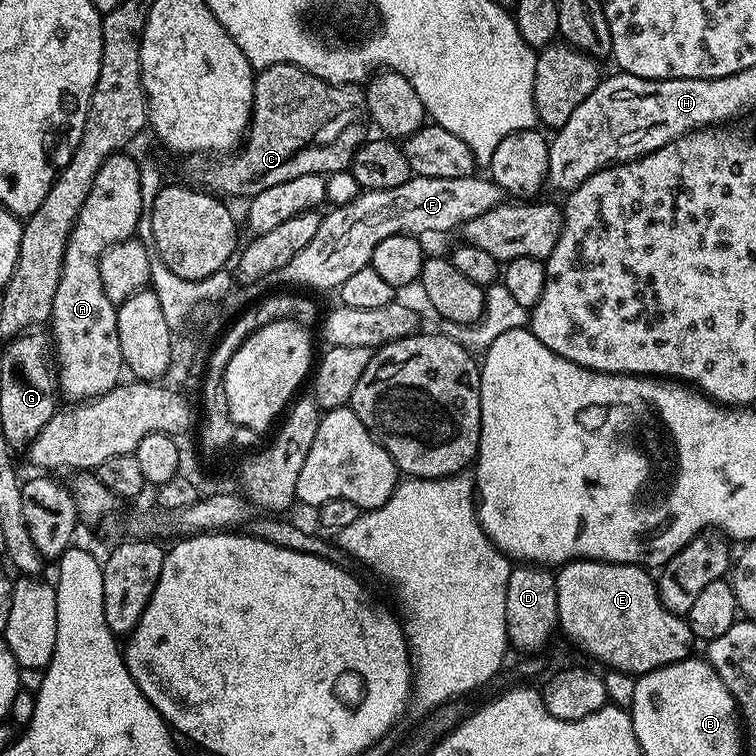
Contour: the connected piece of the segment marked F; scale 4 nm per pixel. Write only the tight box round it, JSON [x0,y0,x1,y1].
[278,174,505,290]

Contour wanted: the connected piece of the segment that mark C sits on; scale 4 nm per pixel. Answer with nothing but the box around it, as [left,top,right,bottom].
[187,64,366,198]

